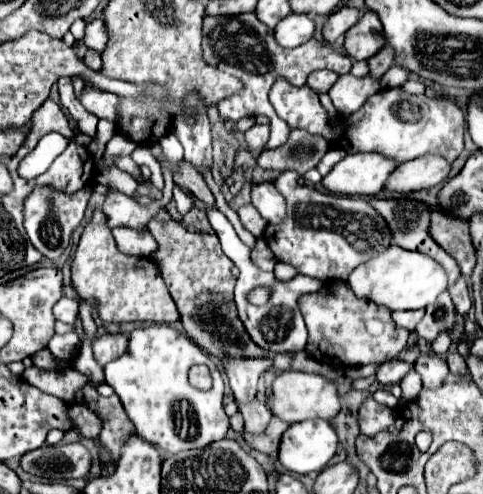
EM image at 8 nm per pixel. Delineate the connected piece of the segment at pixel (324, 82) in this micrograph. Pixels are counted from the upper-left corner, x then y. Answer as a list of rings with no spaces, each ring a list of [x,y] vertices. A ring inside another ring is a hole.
[[[314,71],[314,73],[308,75],[306,85],[312,87],[314,91],[322,93],[322,91],[328,91],[334,85],[336,79],[338,79],[338,75],[334,71]]]

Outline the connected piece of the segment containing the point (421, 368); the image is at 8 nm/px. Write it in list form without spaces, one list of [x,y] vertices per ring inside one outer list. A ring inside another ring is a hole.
[[[420,355],[416,359],[416,371],[422,377],[424,387],[440,387],[448,375],[448,363],[438,355]]]

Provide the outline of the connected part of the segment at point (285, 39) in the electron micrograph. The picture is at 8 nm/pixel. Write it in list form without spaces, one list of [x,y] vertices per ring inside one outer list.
[[[290,13],[274,29],[274,39],[278,39],[278,43],[288,49],[306,43],[312,35],[314,35],[314,21],[310,15],[302,15],[302,13],[300,15]]]

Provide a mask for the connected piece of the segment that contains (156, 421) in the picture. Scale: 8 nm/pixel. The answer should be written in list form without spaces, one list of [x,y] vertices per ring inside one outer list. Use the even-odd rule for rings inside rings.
[[[172,325],[138,327],[128,337],[126,355],[110,361],[104,367],[106,383],[120,397],[126,415],[136,427],[136,433],[162,449],[164,453],[180,453],[188,449],[202,449],[226,437],[228,415],[222,407],[224,383],[216,363],[186,335]],[[204,363],[212,373],[210,391],[190,387],[188,369]]]

